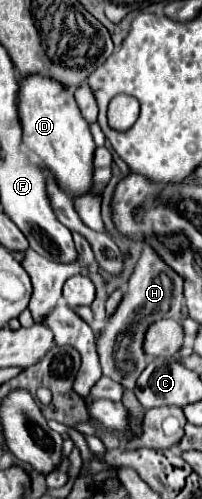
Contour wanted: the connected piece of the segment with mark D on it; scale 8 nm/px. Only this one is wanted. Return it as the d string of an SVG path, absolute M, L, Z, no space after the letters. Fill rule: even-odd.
M38 74L22 76L20 90L18 90L18 118L22 126L24 146L40 156L42 164L50 168L58 184L72 198L78 198L84 192L88 192L94 184L92 158L94 158L96 144L92 140L88 122L80 114L72 88L68 88L60 80L38 76Z

